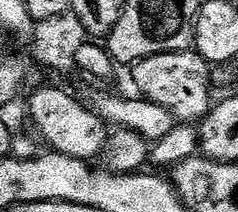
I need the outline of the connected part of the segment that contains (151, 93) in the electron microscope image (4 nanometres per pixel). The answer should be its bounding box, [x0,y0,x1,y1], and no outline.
[130,51,213,124]

